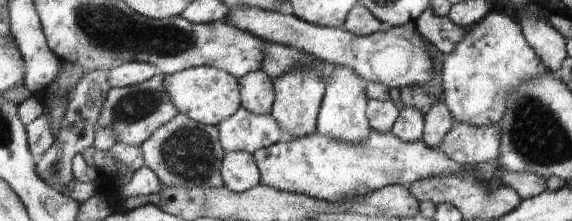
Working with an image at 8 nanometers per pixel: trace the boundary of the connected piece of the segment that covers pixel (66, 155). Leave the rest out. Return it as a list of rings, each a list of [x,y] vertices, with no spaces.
[[[108,70],[90,71],[88,75],[82,77],[82,81],[76,83],[76,87],[70,93],[71,102],[68,104],[60,133],[56,136],[52,147],[36,160],[36,171],[39,171],[42,179],[54,182],[59,188],[69,186],[75,181],[74,157],[83,154],[86,149],[95,145],[97,125],[110,89],[112,89],[112,85],[110,85]]]

